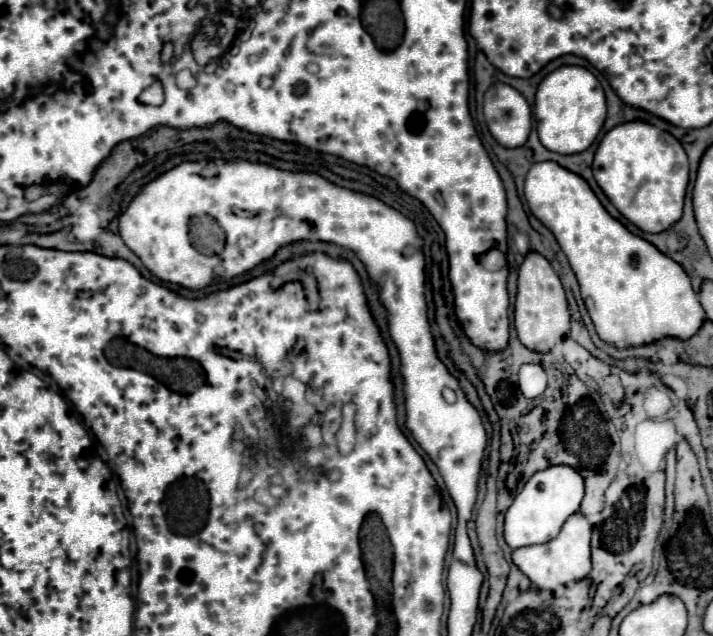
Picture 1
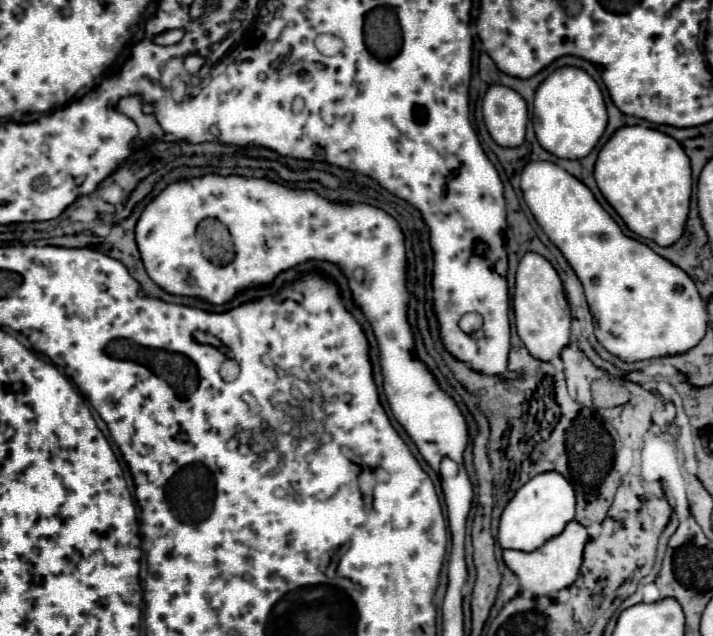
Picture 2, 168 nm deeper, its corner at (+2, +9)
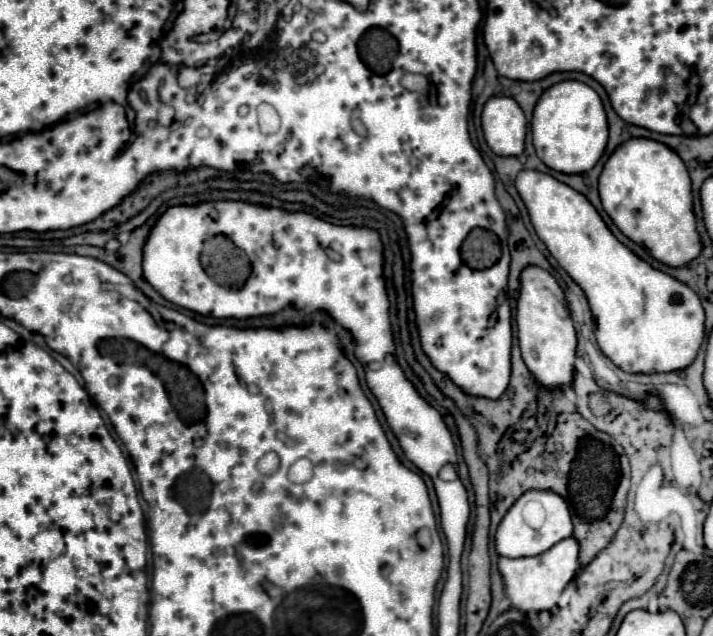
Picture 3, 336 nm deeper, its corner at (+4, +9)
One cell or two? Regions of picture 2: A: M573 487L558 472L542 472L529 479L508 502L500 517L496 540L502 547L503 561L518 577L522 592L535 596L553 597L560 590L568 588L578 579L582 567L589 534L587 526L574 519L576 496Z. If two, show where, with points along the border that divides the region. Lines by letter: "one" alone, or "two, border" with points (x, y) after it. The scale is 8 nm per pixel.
A: two, border (573, 520), (556, 535), (532, 550), (522, 551), (514, 548), (506, 548), (504, 550)

